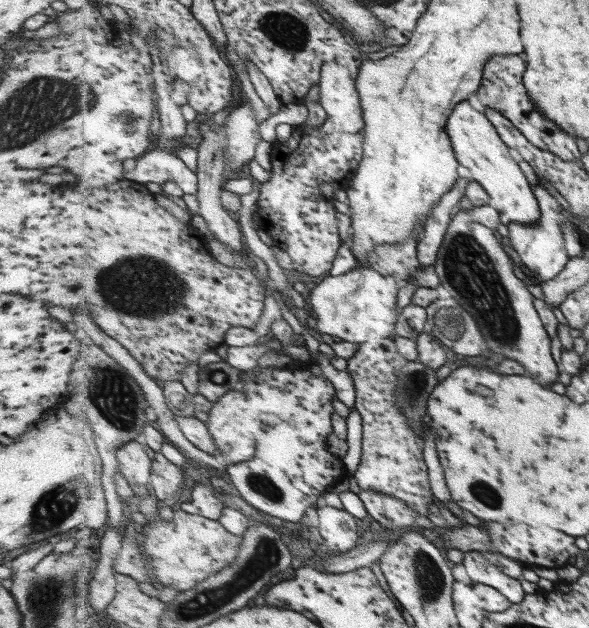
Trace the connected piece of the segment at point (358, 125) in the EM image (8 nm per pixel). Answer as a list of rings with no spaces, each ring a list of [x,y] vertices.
[[[327,62],[321,73],[319,96],[336,128],[351,134],[364,130],[366,122],[361,93],[349,68]]]

